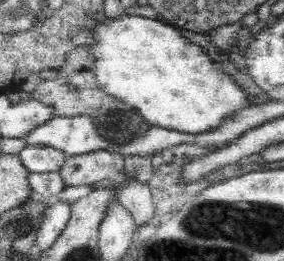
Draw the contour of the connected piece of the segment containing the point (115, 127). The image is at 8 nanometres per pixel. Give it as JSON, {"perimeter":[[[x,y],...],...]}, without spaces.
{"perimeter":[[[81,46],[72,49],[59,69],[59,75],[53,80],[41,82],[30,94],[33,99],[43,105],[53,108],[55,115],[63,117],[89,116],[94,122],[100,136],[108,143],[123,145],[135,141],[139,135],[148,132],[149,122],[146,122],[131,106],[114,98],[98,86],[94,78],[94,58],[90,57],[90,46]]]}

